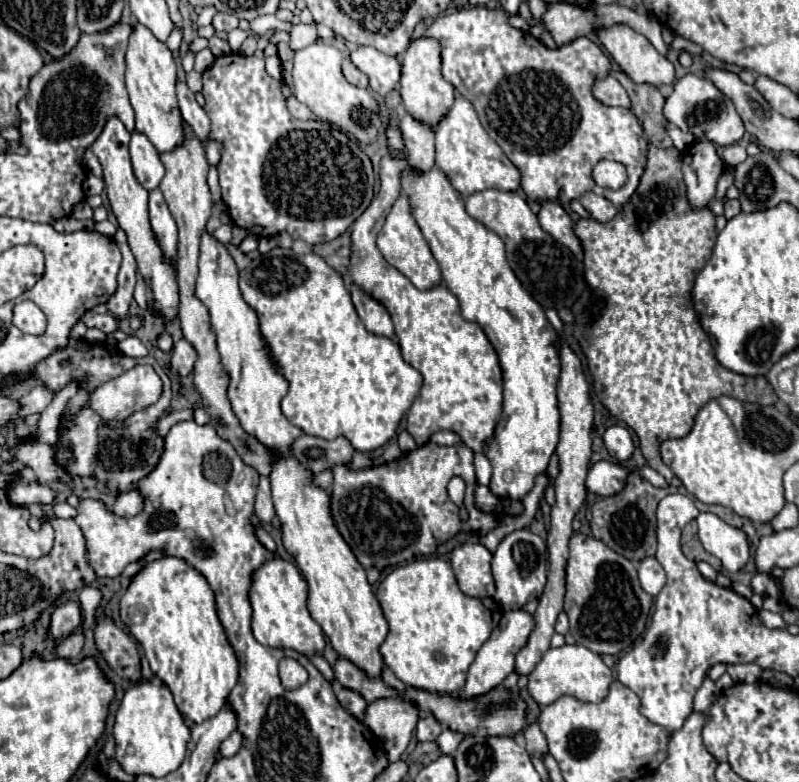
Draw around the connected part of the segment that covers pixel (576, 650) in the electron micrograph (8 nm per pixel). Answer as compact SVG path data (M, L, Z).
M563 645L557 649L551 647L543 655L539 665L529 675L527 689L529 689L529 695L533 697L533 701L537 701L541 707L557 701L563 695L571 695L571 697L577 697L579 701L587 701L587 703L599 703L607 697L611 681L613 681L613 673L597 653L589 651L583 645Z

